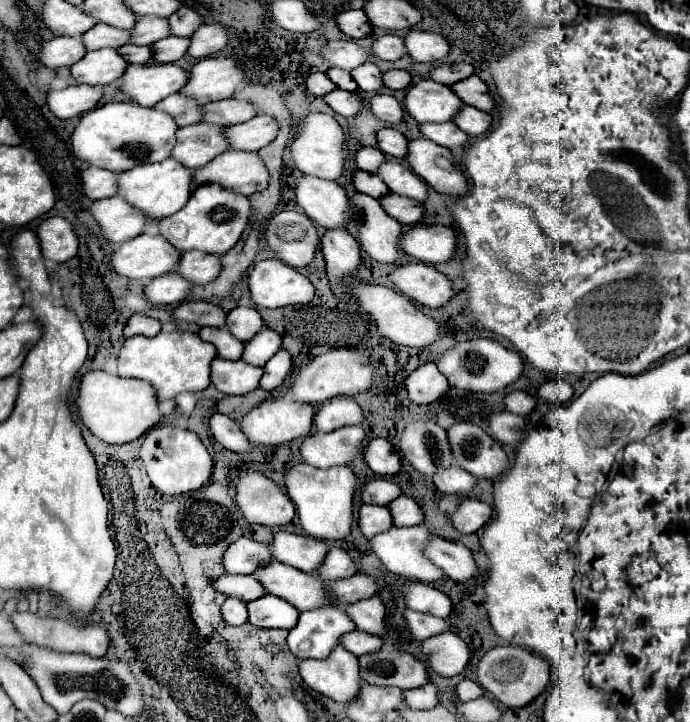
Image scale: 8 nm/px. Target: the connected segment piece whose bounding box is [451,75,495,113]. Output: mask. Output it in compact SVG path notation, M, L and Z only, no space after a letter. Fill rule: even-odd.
M471 75L469 79L463 79L461 83L451 87L467 105L473 105L485 113L491 113L495 109L495 101L489 93L489 87L485 85L483 79L479 79L477 75Z

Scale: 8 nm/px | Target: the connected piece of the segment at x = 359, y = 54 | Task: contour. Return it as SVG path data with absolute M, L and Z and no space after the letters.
M331 41L323 47L323 57L331 61L331 65L341 67L345 71L353 71L355 67L369 61L369 53L353 41Z

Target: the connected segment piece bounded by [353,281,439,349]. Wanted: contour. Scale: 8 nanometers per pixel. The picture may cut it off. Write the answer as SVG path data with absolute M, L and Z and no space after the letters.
M353 281L353 299L359 307L363 307L375 319L377 329L399 345L421 349L421 347L435 343L439 337L439 323L435 319L431 319L429 315L425 315L423 311L419 311L413 305L413 301L403 293L397 293L397 291L393 291L389 287L381 287L381 285L367 285L361 281Z

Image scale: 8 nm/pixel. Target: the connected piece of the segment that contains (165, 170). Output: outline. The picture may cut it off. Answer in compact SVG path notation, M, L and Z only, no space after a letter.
M175 159L133 167L119 175L119 195L125 197L133 207L143 211L145 217L149 217L153 223L179 211L189 201L191 187L193 187L193 171Z

